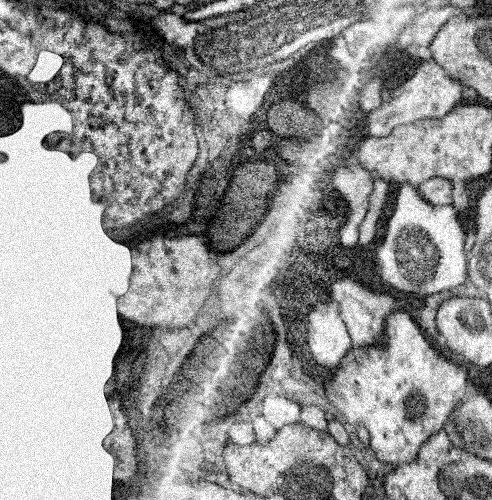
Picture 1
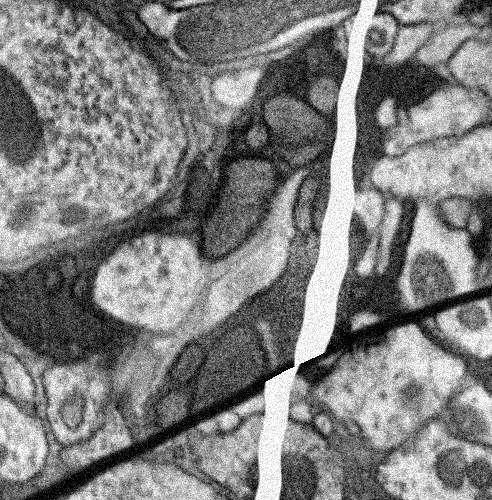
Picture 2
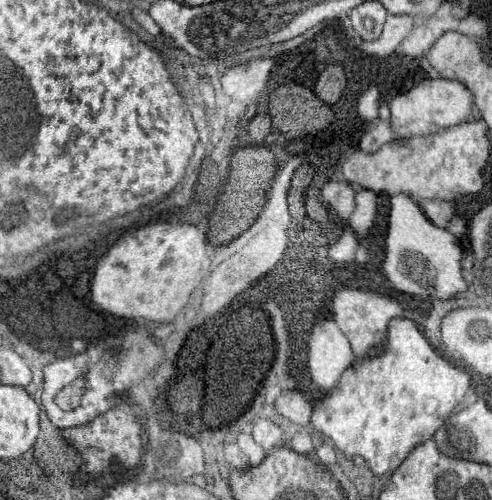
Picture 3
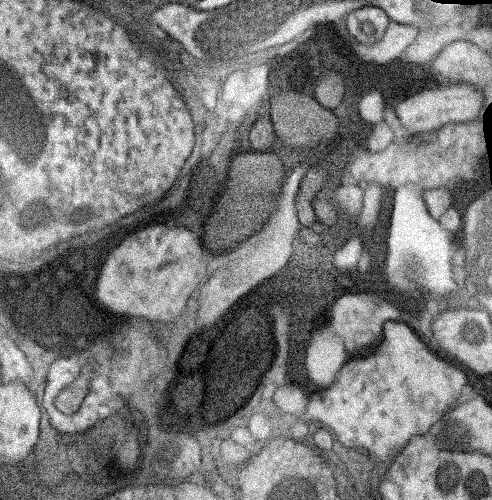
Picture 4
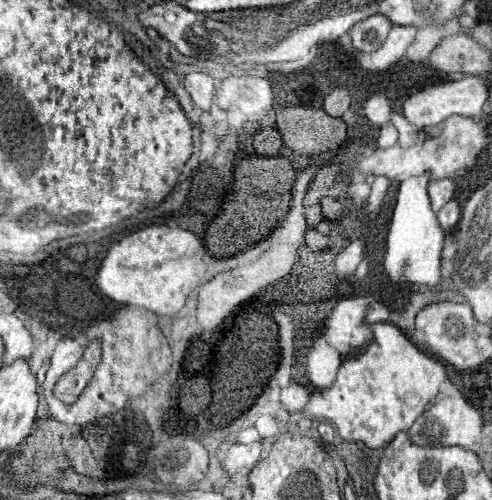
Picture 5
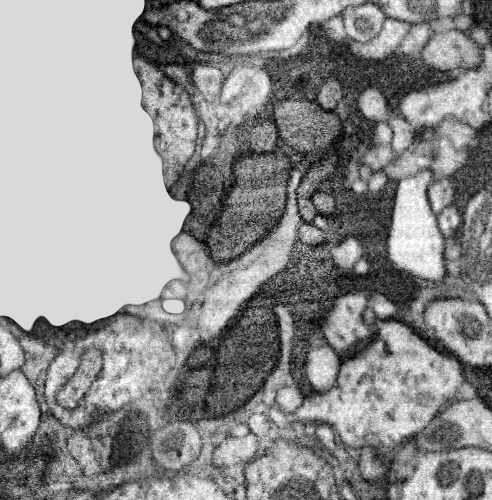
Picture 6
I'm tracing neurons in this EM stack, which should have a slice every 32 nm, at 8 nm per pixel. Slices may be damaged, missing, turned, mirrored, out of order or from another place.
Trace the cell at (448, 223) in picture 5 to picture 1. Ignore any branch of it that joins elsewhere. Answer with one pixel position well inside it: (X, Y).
(459, 148)

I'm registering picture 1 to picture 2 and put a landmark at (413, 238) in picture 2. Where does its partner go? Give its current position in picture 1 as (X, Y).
(398, 213)

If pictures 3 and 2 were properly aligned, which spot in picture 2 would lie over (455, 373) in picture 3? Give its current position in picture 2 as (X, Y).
(450, 356)

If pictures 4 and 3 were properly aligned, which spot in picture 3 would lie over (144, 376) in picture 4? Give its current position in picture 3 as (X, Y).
(143, 374)

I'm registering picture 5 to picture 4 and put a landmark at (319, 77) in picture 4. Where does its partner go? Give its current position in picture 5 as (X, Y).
(325, 91)

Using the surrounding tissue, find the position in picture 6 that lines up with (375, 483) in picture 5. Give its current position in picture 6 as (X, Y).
(384, 490)

